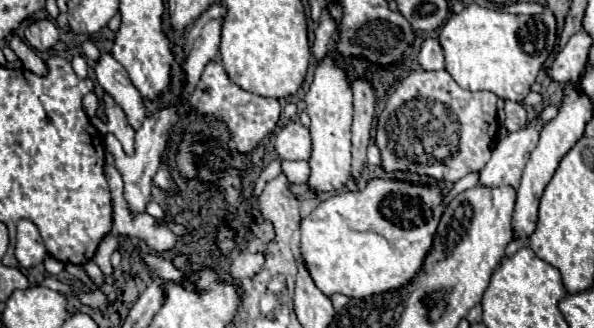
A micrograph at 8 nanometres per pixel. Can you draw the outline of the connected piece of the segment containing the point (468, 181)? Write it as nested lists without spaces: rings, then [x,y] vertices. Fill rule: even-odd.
[[[470,173],[470,175],[462,177],[462,179],[460,179],[460,181],[454,185],[454,189],[446,193],[446,203],[448,203],[448,201],[454,197],[454,195],[458,195],[458,193],[462,193],[462,191],[470,189],[470,187],[474,187],[474,185],[478,183],[478,175],[480,175],[480,173]]]

